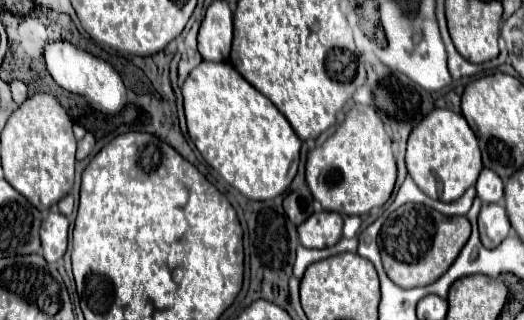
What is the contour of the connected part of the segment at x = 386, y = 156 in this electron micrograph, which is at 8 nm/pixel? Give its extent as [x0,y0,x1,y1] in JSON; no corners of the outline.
[305,105,397,215]

